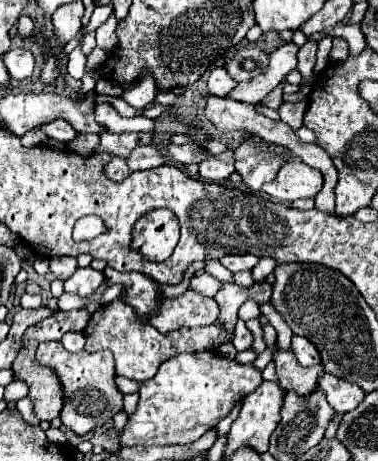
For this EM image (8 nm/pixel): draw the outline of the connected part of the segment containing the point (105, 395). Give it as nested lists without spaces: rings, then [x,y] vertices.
[[[47,341],[37,347],[37,363],[51,367],[59,375],[65,393],[65,405],[59,417],[73,433],[85,435],[111,421],[113,415],[123,409],[123,393],[115,385],[115,363],[111,351],[69,353],[59,341]]]

